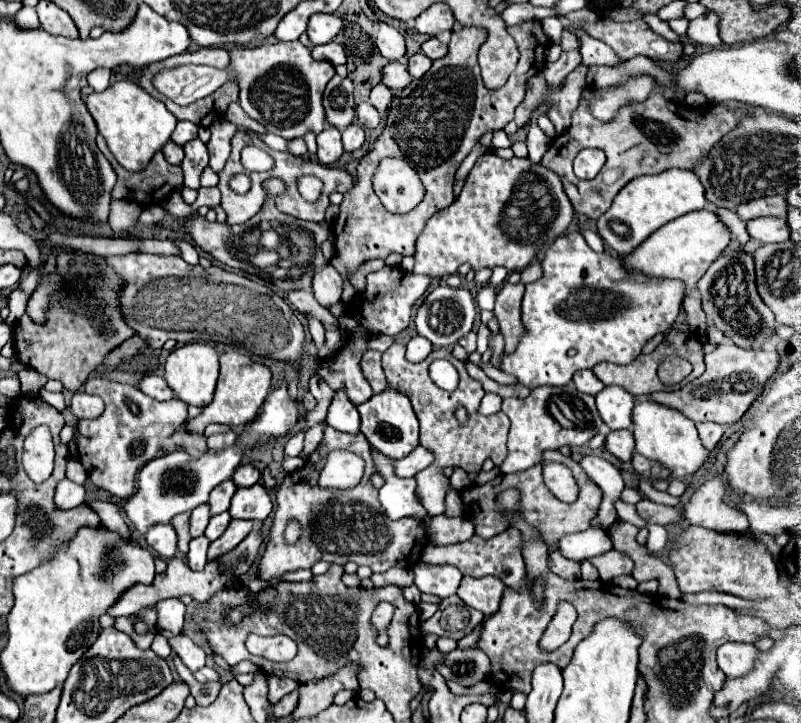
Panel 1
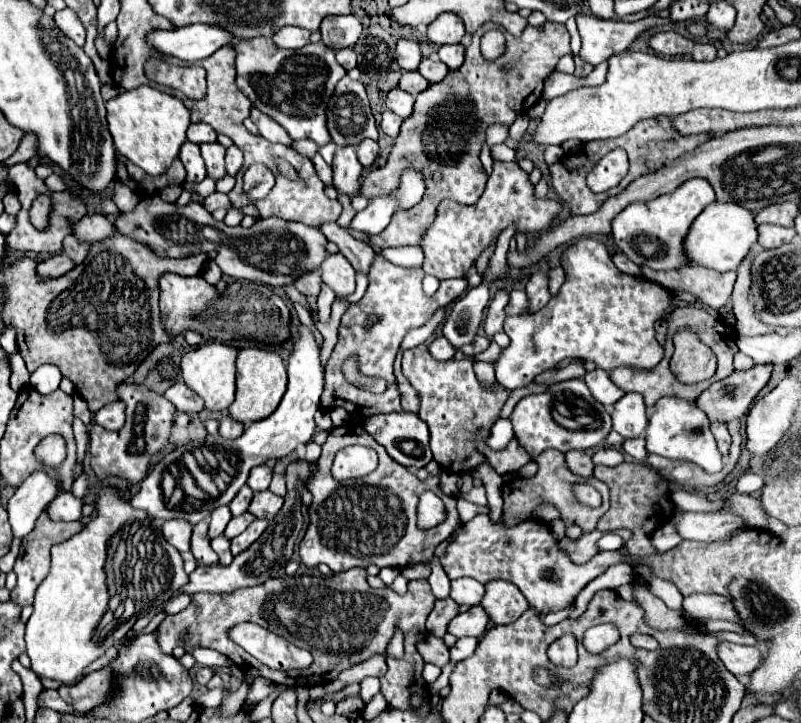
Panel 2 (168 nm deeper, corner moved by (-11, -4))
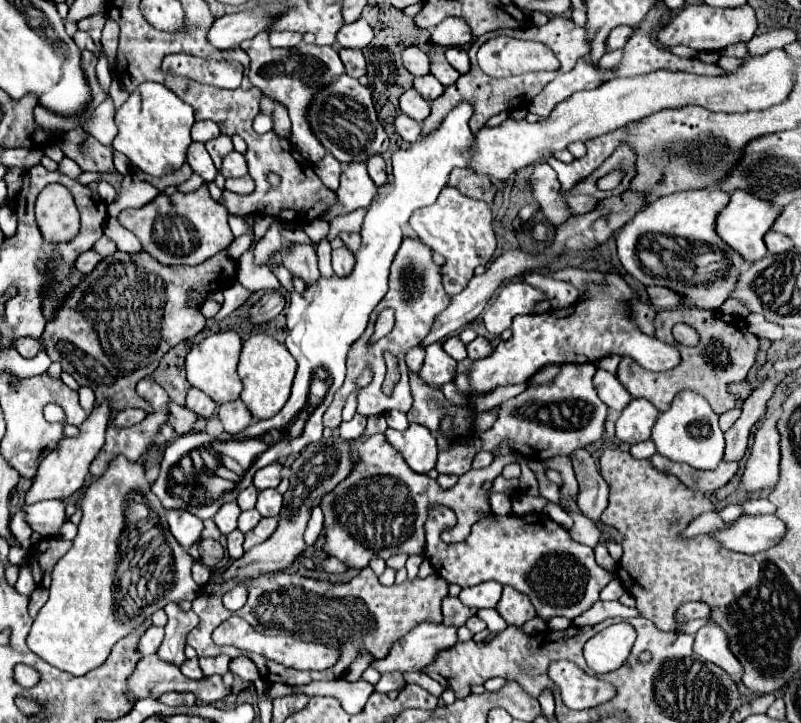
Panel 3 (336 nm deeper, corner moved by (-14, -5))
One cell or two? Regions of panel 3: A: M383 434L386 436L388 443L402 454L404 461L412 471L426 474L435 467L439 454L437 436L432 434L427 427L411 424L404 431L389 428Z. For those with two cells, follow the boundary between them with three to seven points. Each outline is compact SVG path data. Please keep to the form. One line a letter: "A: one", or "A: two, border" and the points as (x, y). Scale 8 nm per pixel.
A: one

